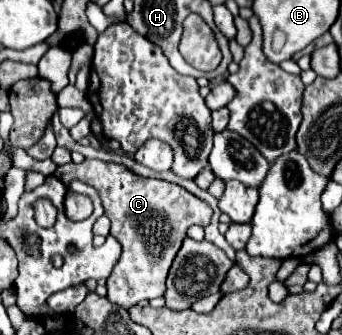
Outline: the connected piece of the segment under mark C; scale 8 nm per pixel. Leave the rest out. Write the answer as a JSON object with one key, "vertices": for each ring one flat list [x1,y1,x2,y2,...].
{"vertices":[[85,159,79,164,67,163,57,167,55,177,63,183,73,179,85,181,99,191,105,215,111,219,111,235,123,247,121,259,107,279,107,299,123,309,131,309,139,301,155,299,165,293,167,271,185,239,187,229,191,225,207,227,213,215,213,209,205,201,197,199,183,187,161,179,139,177,117,163,98,159]]}

